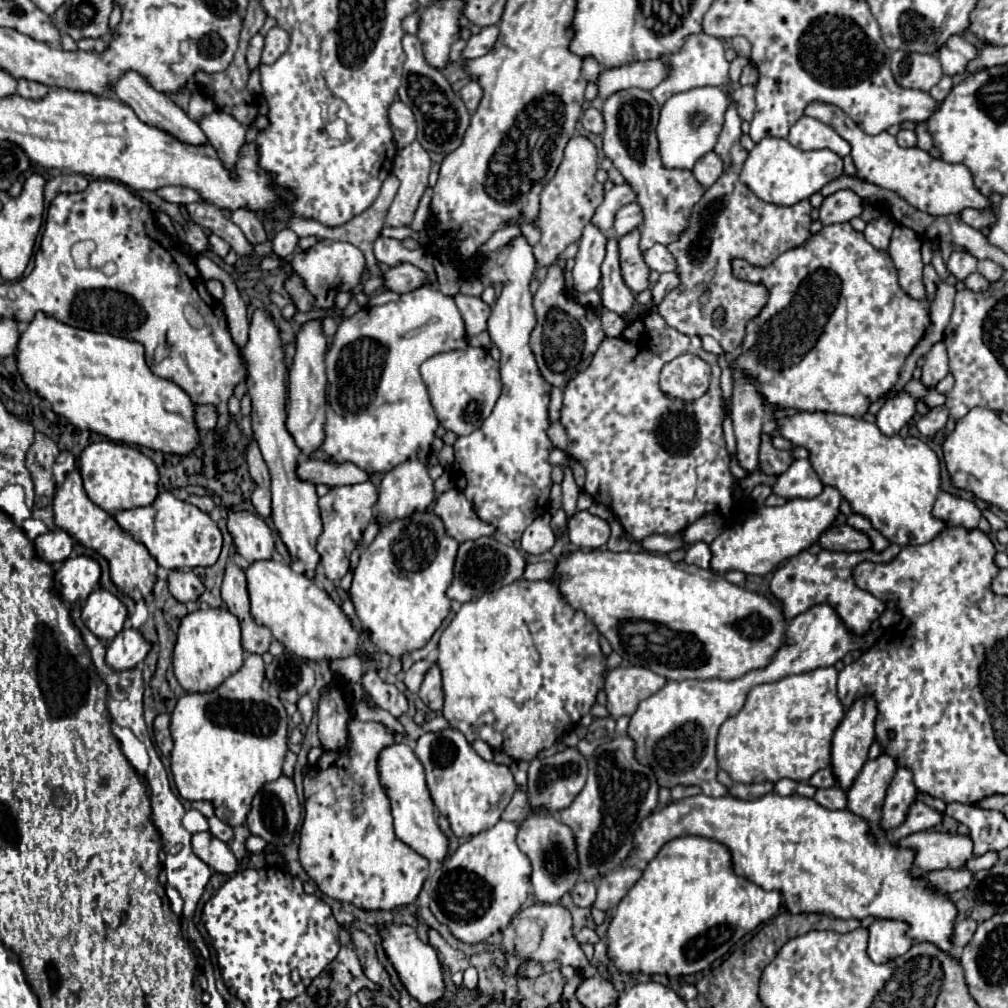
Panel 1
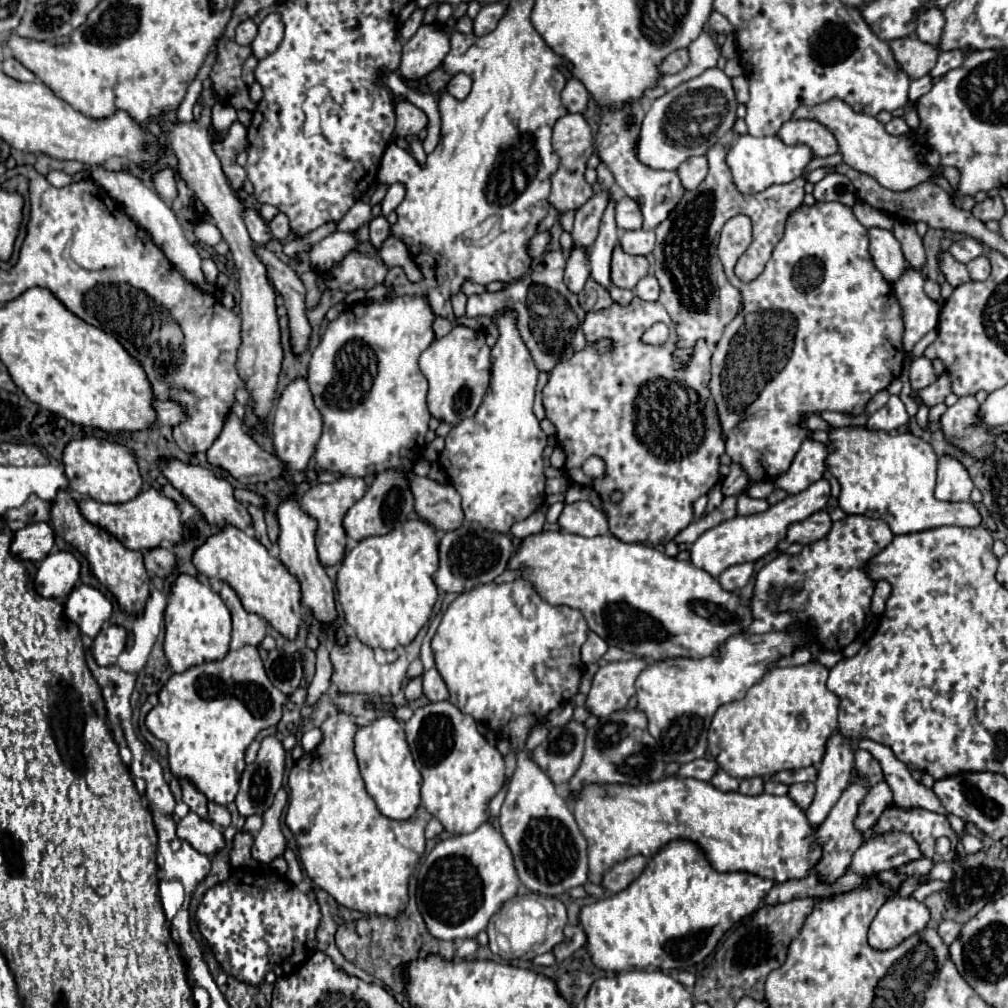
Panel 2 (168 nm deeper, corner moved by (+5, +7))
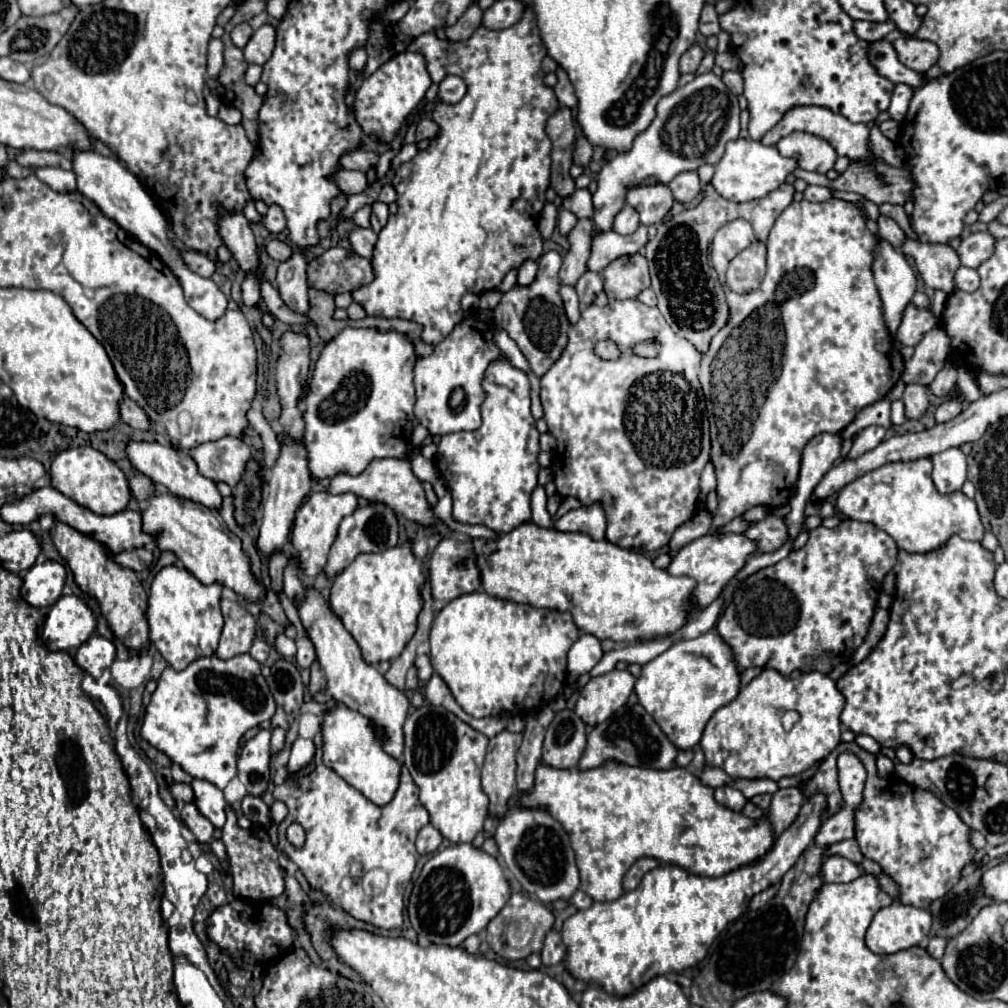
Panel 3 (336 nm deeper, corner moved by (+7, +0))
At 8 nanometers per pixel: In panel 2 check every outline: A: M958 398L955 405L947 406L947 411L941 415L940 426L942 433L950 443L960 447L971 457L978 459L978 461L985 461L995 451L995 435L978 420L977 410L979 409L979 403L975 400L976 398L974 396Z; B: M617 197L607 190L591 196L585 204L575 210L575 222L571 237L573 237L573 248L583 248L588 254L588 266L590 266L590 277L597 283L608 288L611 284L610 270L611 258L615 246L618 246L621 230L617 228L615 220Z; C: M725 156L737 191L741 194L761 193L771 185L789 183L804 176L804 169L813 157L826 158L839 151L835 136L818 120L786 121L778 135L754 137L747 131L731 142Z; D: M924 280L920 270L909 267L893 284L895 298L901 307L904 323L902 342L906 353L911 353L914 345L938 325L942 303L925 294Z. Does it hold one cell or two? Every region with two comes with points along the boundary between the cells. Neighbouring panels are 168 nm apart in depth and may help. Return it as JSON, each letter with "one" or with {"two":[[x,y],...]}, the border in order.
{"A":"one","B":{"two":[[611,194],[602,212],[598,231],[588,254]]},"C":{"two":[[778,135],[789,145],[797,143],[806,144],[813,156]]},"D":"one"}

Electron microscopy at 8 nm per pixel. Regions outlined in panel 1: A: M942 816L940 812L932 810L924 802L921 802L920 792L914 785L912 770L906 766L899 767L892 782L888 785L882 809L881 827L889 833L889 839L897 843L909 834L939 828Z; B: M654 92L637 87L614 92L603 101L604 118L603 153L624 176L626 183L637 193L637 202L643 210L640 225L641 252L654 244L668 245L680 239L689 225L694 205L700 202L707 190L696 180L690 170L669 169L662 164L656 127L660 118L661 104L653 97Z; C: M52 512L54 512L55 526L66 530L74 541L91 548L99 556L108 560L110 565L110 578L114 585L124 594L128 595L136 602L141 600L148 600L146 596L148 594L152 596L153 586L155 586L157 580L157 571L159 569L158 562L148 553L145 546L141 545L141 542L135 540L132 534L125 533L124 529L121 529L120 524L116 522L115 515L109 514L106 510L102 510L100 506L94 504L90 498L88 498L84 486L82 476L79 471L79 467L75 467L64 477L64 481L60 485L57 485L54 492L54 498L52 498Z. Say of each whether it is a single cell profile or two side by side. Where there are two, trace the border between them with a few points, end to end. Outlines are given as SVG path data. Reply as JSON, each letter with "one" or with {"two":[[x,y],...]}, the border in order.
{"A":{"two":[[920,800],[909,809],[907,816],[901,824],[888,832]]},"B":"one","C":"one"}

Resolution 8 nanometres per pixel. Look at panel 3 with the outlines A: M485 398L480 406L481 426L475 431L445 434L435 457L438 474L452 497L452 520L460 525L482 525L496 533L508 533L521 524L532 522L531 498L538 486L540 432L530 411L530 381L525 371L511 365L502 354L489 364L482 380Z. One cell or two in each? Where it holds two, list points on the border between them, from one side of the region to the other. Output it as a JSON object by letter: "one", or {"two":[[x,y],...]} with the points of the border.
{"A":"one"}

